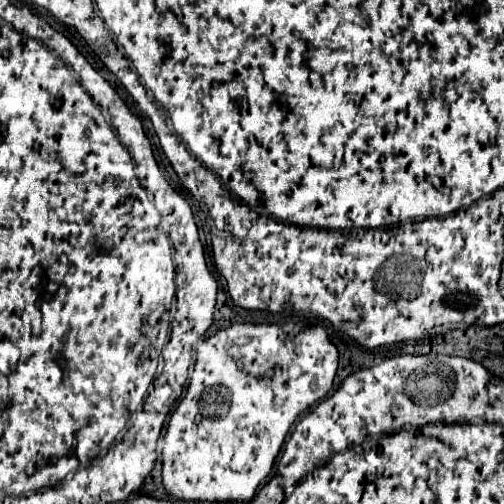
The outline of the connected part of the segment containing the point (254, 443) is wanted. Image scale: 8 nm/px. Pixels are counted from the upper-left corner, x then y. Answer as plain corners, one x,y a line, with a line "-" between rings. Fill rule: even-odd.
303,322
281,325
235,323
197,345
197,361
187,395
171,413
161,447
163,485
173,499
185,503
249,501
255,495
257,485
271,473
289,427
333,387
339,353
319,325
289,339
289,333
296,335
303,327

